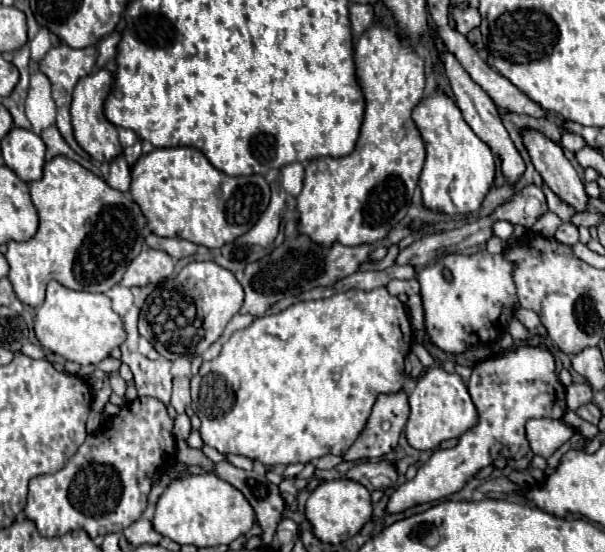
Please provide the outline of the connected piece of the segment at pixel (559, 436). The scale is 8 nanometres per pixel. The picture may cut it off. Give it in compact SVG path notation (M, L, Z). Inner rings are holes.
M530 419L526 423L526 439L530 449L544 459L560 449L572 435L574 429L566 427L560 419Z

